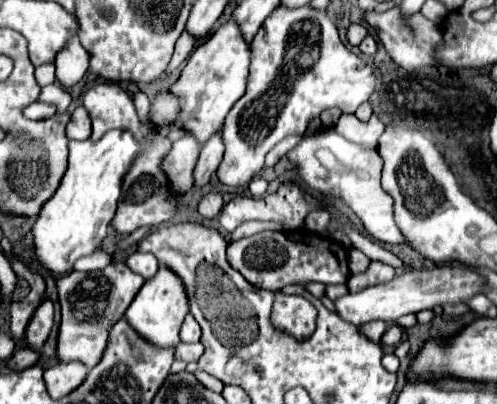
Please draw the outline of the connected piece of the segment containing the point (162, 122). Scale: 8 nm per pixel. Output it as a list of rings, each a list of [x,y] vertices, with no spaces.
[[[169,91],[155,95],[151,103],[151,121],[159,129],[171,127],[177,119],[177,113],[179,113],[179,99],[175,95],[171,95]]]

